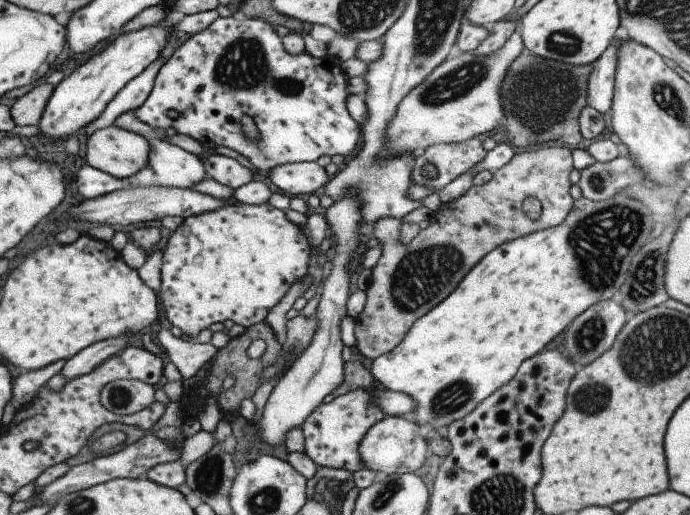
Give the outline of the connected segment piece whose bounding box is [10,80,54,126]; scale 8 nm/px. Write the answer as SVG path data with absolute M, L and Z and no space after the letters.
M44 80L35 83L33 88L16 98L10 107L10 116L15 126L36 125L41 118L45 104L54 87Z

